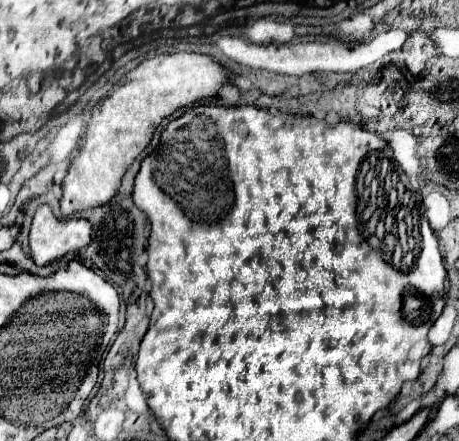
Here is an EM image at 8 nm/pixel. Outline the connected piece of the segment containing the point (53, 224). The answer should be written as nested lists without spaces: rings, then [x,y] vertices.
[[[41,206],[35,212],[31,234],[29,234],[29,248],[31,258],[37,266],[55,264],[65,254],[87,248],[93,240],[93,224],[85,218],[57,218],[51,206]]]

